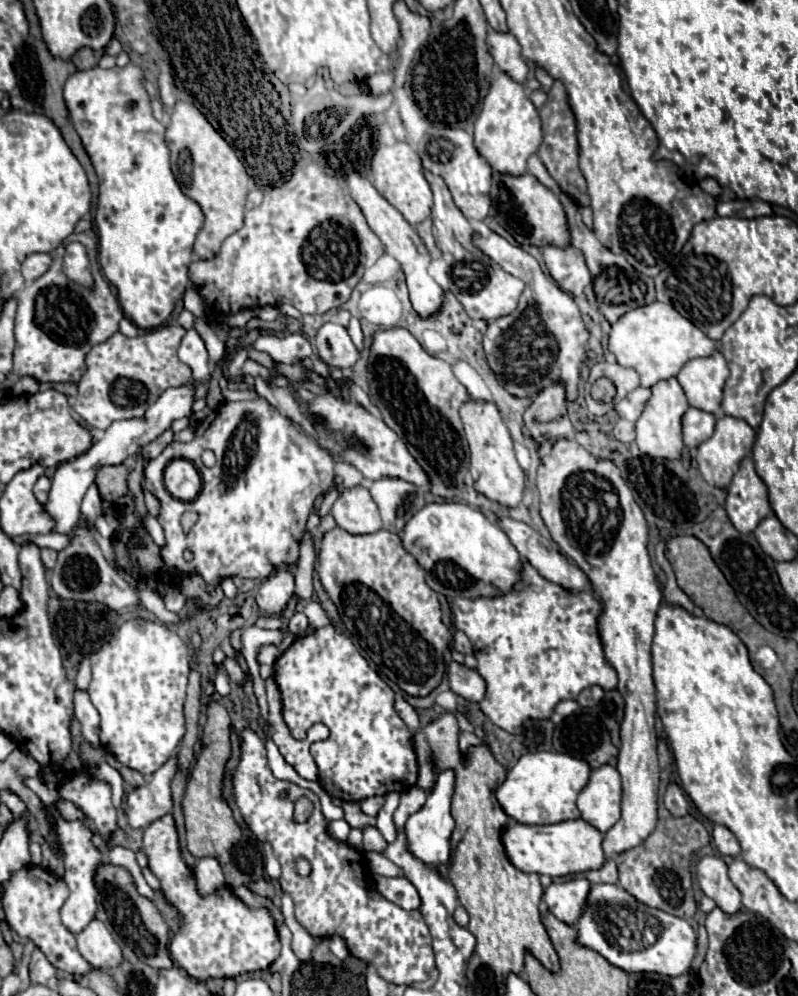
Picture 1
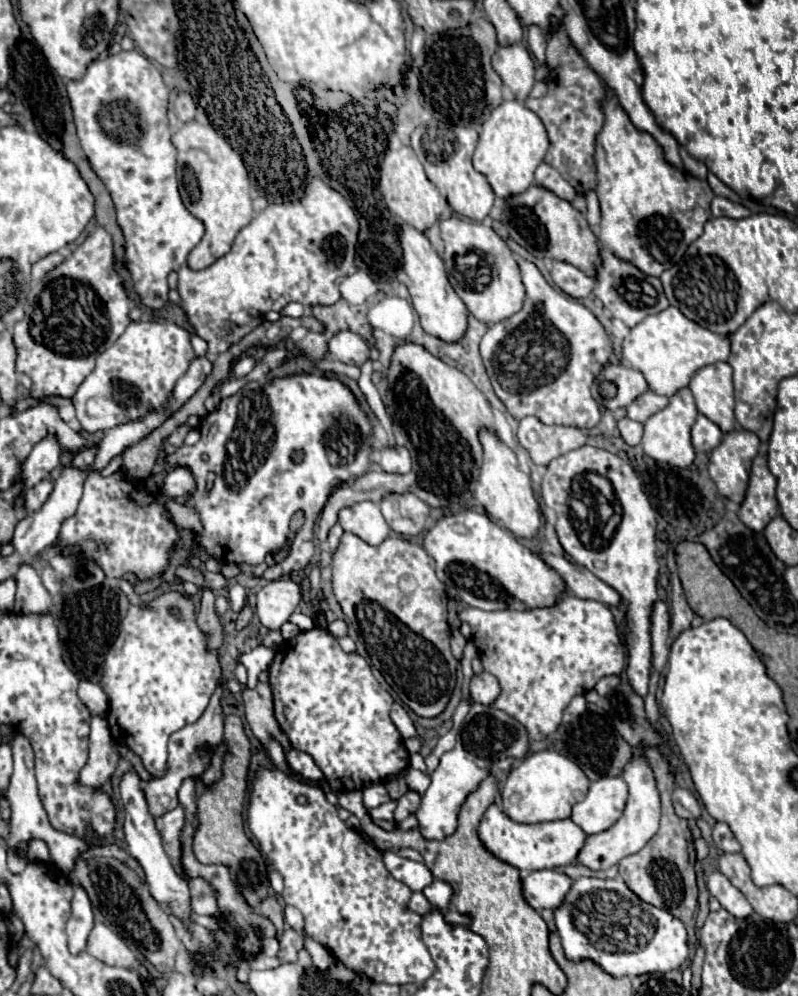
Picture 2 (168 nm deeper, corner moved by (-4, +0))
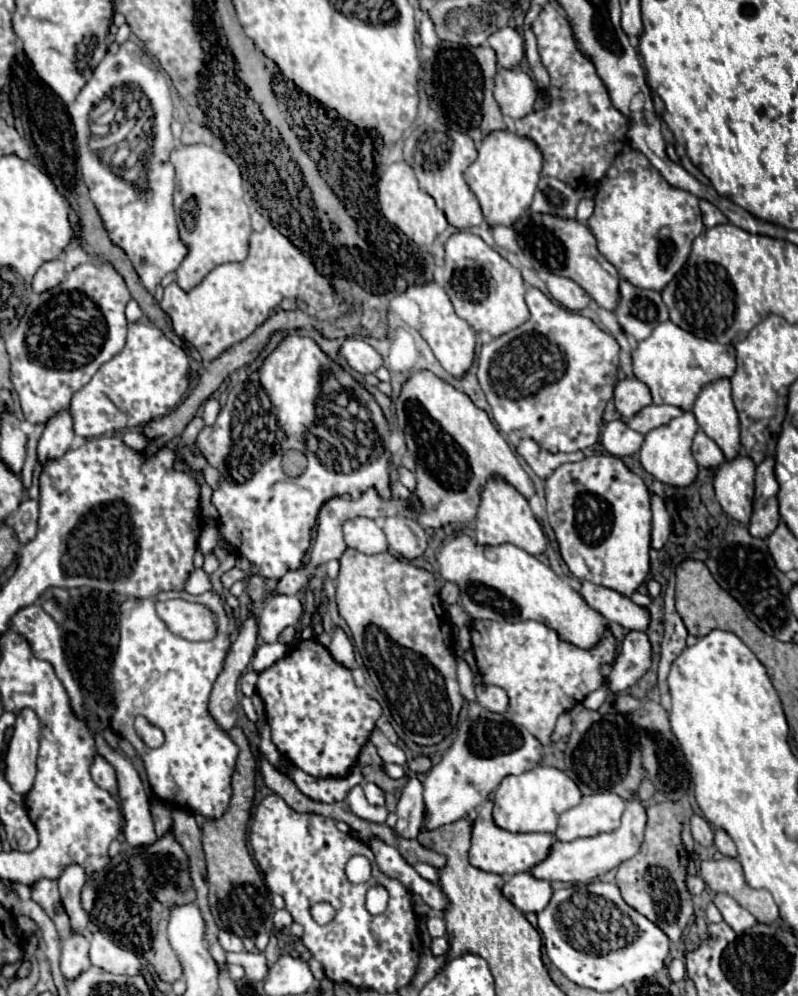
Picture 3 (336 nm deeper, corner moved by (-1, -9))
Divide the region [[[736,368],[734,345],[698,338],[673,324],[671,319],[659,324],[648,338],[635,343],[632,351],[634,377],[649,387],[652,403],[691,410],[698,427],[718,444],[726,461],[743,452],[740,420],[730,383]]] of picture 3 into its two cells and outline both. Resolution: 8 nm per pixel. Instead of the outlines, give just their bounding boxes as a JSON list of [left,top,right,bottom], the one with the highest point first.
[[632,319,736,411],[691,379,743,461]]

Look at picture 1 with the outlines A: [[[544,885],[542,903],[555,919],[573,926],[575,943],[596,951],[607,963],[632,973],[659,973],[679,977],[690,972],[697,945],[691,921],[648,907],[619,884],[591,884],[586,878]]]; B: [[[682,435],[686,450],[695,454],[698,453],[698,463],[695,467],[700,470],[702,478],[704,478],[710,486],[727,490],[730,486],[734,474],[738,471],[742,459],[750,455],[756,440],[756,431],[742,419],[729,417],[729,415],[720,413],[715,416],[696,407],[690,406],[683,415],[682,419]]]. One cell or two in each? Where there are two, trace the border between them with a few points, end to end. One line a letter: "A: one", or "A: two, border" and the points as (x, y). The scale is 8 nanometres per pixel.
A: two, border (591, 884), (586, 892), (581, 912), (573, 926)
B: two, border (717, 416), (713, 432), (695, 451)

